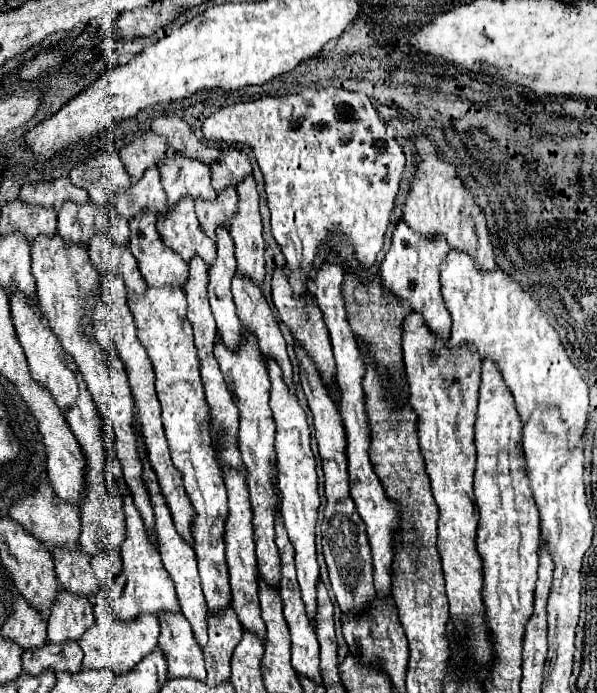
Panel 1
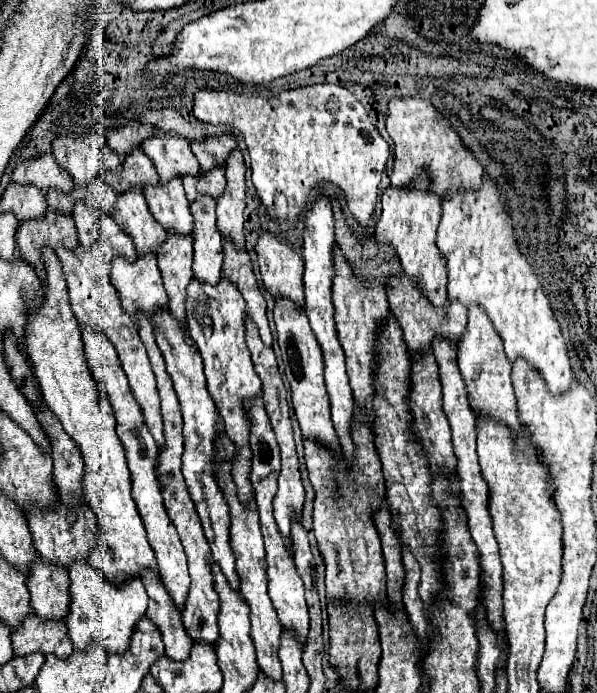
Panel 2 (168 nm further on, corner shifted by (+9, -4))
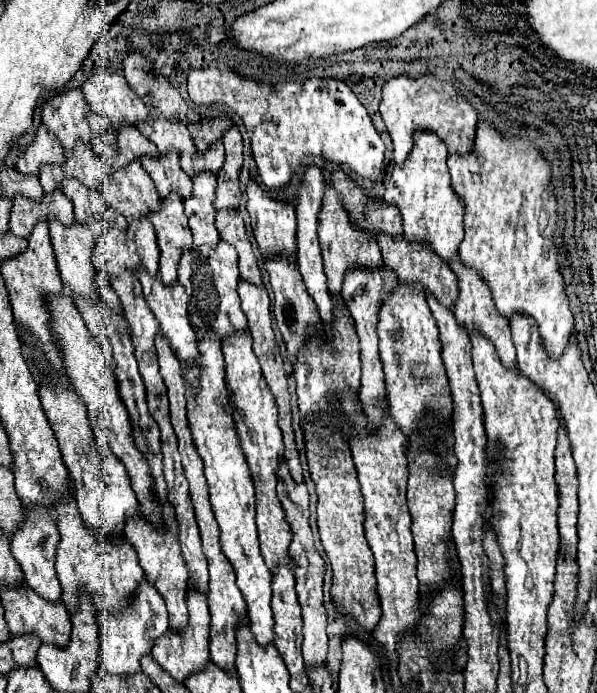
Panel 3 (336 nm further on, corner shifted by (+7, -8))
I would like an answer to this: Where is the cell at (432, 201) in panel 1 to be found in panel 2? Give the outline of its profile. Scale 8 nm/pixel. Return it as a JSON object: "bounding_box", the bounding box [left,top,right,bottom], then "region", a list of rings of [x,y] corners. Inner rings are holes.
{"bounding_box":[386,96,482,198],"region":[[[404,96],[390,98],[386,112],[386,130],[394,142],[394,168],[392,168],[392,184],[408,186],[420,170],[426,170],[430,176],[430,190],[440,198],[448,192],[450,186],[458,188],[478,188],[482,182],[482,164],[480,160],[466,148],[460,134],[450,126],[448,118],[422,96]]]}

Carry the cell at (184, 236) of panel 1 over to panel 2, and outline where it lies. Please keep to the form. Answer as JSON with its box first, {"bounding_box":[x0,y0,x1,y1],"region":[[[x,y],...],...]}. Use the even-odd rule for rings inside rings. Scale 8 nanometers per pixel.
{"bounding_box":[144,176,192,234],"region":[[[176,176],[166,184],[154,184],[154,186],[146,186],[144,188],[144,196],[146,202],[150,206],[152,216],[168,230],[176,230],[182,234],[192,234],[190,232],[190,224],[192,224],[192,216],[190,216],[190,208],[188,208],[188,200],[184,194],[184,186],[182,180]]]}

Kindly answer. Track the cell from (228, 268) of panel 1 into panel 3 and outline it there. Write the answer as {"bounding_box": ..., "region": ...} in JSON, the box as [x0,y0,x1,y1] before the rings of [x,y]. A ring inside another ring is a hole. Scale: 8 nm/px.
{"bounding_box":[184,172,220,248],"region":[[[204,172],[194,178],[192,196],[184,200],[184,210],[194,236],[194,248],[200,248],[204,244],[214,248],[220,242],[218,230],[214,226],[214,216],[216,216],[216,210],[212,206],[214,192],[216,192],[216,176]]]}

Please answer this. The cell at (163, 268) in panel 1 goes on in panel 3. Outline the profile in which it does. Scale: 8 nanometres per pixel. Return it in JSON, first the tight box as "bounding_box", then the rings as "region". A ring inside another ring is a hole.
{"bounding_box":[104,160,160,224],"region":[[[138,160],[130,162],[126,168],[112,170],[104,200],[112,210],[120,212],[128,224],[160,210],[156,188]]]}

